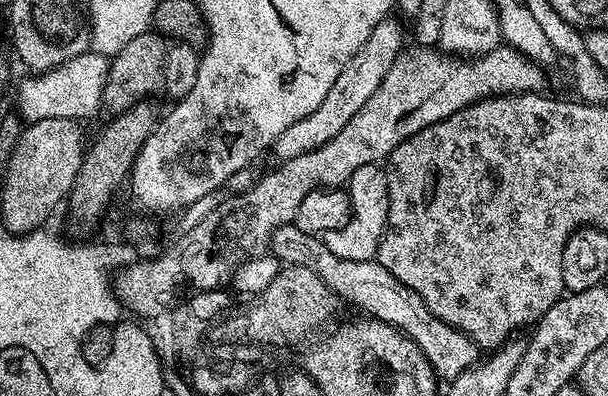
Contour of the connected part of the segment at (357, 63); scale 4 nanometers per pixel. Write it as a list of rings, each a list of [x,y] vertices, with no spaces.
[[[389,17],[374,25],[374,33],[370,33],[370,37],[366,37],[365,43],[362,44],[362,49],[358,49],[358,53],[354,53],[354,57],[346,61],[346,69],[338,73],[338,81],[330,85],[330,93],[326,93],[322,105],[318,105],[314,113],[302,117],[302,121],[294,121],[294,125],[287,127],[276,138],[274,152],[276,151],[277,160],[293,159],[302,153],[316,151],[326,141],[338,137],[350,117],[354,117],[354,113],[358,113],[358,109],[362,109],[362,105],[366,105],[366,101],[374,97],[374,89],[382,85],[382,77],[390,73],[390,65],[394,65],[394,61],[402,53],[400,45],[404,39],[404,31],[399,22],[401,23],[399,18]]]

